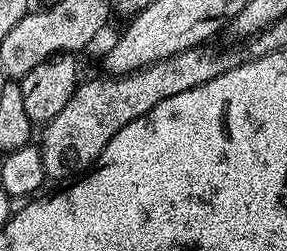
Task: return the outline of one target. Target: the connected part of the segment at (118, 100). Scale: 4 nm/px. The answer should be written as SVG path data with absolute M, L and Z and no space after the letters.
M202 44L172 54L170 58L159 60L143 70L82 81L71 100L67 100L67 105L59 111L59 116L44 123L42 130L45 131L42 134L40 131L39 145L46 179L69 180L84 174L97 161L103 148L107 148L111 136L115 136L119 128L127 128L131 120L149 114L155 104L163 104L163 100L171 100L171 96L179 96L179 92L187 92L199 84L207 84L207 80L215 80L215 76L223 76L223 72L240 66L246 58L247 54L241 50L225 50L217 54L213 44Z

